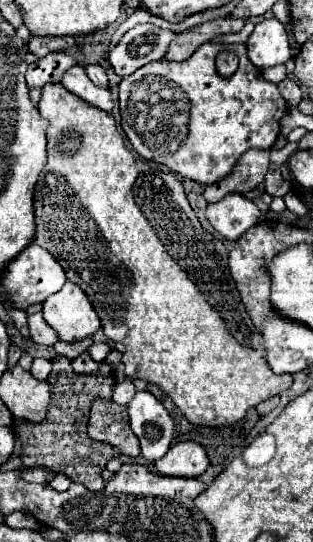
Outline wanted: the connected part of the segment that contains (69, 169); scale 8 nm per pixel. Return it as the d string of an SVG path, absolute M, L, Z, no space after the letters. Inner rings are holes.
M59 83L57 85L45 85L41 99L39 99L39 115L49 123L47 127L47 165L43 167L39 181L35 185L35 237L33 241L47 249L57 261L59 265L65 269L67 279L75 285L79 285L85 295L89 297L91 305L95 307L101 323L103 323L103 333L105 337L109 337L111 341L117 341L125 347L123 351L123 359L121 363L125 365L125 375L131 379L145 379L149 383L159 385L171 399L173 403L183 411L183 415L189 419L189 423L193 425L209 425L209 427L219 427L219 425L229 425L235 423L239 419L245 417L249 407L255 407L257 403L265 401L267 397L279 395L281 391L289 389L293 379L291 375L275 375L265 357L263 357L263 343L259 333L251 327L249 315L241 303L239 291L235 287L235 281L231 279L229 267L227 267L227 247L223 245L221 239L217 239L215 235L211 235L207 229L203 229L203 225L197 221L195 211L191 209L183 185L177 179L177 175L173 171L169 171L165 165L147 161L141 163L123 143L121 133L117 131L115 119L105 113L105 111L97 111L95 107L87 105L85 101L81 101L79 97L75 99L75 95L71 95L69 91L65 91ZM179 225L187 225L189 233L185 237L177 237L175 231Z

